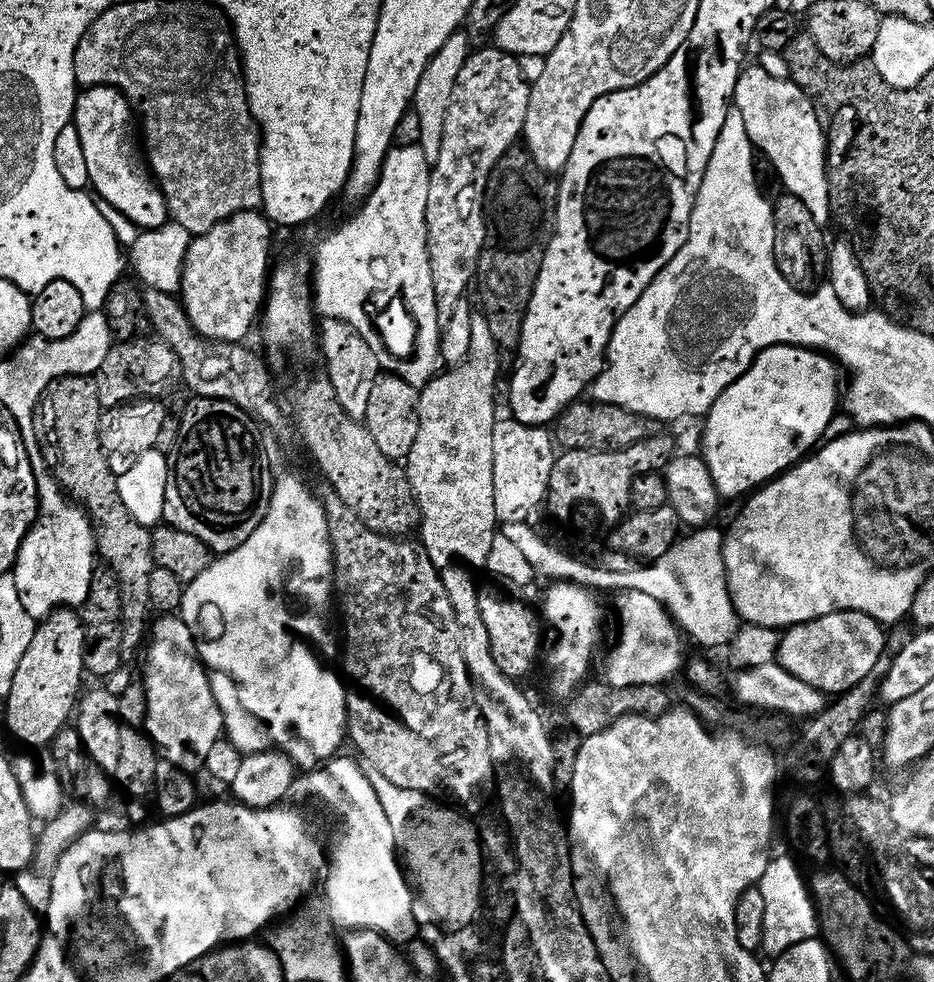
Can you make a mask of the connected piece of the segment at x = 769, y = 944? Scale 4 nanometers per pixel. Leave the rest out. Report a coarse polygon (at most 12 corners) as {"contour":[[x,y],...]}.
{"contour":[[788,856],[759,885],[763,955],[818,936],[818,910]]}

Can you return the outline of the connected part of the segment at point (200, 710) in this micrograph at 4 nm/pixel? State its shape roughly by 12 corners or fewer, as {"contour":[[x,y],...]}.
{"contour":[[153,623],[143,730],[195,774],[225,735],[190,630]]}

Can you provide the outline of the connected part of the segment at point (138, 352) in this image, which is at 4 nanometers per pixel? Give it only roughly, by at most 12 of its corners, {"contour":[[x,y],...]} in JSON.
{"contour":[[159,339],[117,343],[94,377],[101,409],[163,397],[176,356]]}

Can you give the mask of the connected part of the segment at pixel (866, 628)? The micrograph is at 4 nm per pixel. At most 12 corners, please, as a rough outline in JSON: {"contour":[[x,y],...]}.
{"contour":[[861,612],[787,629],[778,663],[843,694],[873,675],[884,632]]}

